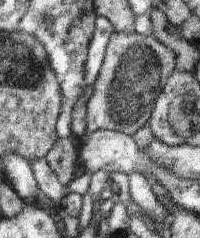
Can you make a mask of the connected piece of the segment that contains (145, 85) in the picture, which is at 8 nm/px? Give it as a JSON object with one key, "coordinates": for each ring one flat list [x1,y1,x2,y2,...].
{"coordinates":[[114,32,110,36,94,92,87,102,86,137,98,130,133,136,151,118,155,101,176,68,176,54,153,36]]}

